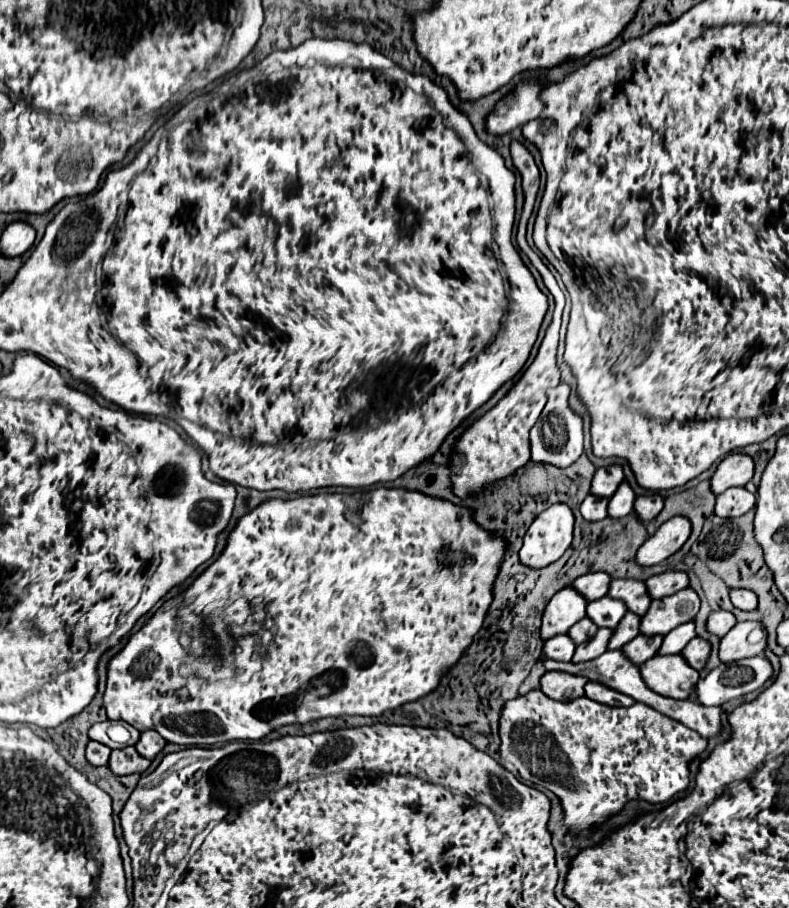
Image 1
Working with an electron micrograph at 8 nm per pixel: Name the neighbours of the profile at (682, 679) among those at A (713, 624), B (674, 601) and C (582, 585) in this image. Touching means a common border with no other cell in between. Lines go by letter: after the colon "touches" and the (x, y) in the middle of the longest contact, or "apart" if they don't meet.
A: apart
B: apart
C: apart

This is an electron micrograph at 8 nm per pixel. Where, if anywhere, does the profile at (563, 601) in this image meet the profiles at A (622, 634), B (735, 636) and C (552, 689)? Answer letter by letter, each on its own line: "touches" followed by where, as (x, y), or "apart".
A: apart
B: apart
C: apart

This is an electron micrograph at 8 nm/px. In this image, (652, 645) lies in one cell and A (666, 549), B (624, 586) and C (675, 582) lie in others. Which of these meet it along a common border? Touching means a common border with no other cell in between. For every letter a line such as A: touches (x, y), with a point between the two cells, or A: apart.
A: apart
B: apart
C: apart

